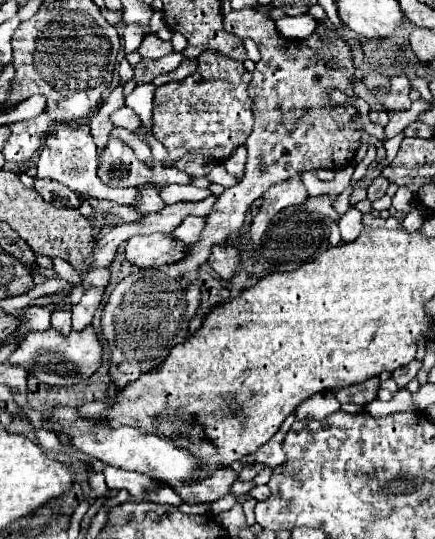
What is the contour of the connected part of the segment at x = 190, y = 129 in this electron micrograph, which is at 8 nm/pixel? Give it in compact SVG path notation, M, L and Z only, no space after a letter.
M205 51L199 55L197 71L183 81L171 81L167 85L157 87L155 101L159 101L153 107L153 135L159 141L165 141L165 149L169 151L167 165L181 159L185 153L195 151L201 155L207 155L215 159L217 163L223 163L245 139L249 137L253 129L253 109L251 99L247 95L247 85L251 81L251 73L245 71L241 61L225 59L217 51Z

